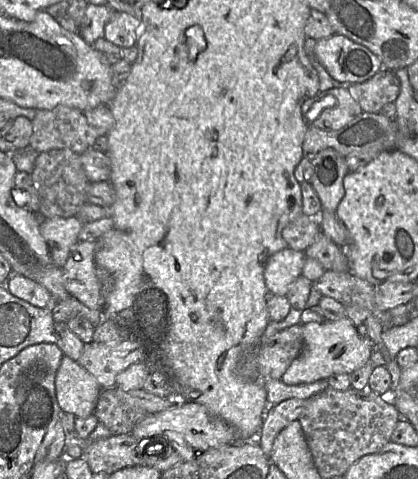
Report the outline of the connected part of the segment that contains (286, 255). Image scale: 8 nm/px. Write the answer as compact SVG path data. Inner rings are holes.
M285 248L271 255L264 266L264 280L269 292L285 296L291 284L302 274L306 255L302 251Z

